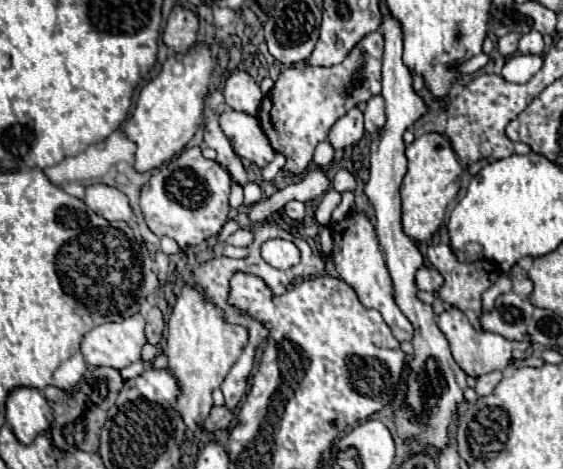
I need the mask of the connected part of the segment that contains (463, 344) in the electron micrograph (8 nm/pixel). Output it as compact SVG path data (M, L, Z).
M449 308L443 314L439 314L437 316L437 326L445 334L445 338L449 340L451 354L453 354L455 362L471 378L479 378L479 376L489 374L493 370L505 370L505 368L511 366L513 360L523 360L523 358L529 358L533 354L533 346L529 342L513 342L513 340L507 340L499 334L485 332L485 330L477 332L477 328L473 328L469 324L469 320L465 318L465 314L457 308Z

